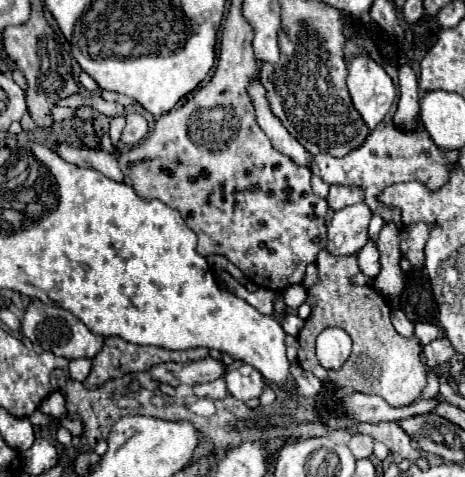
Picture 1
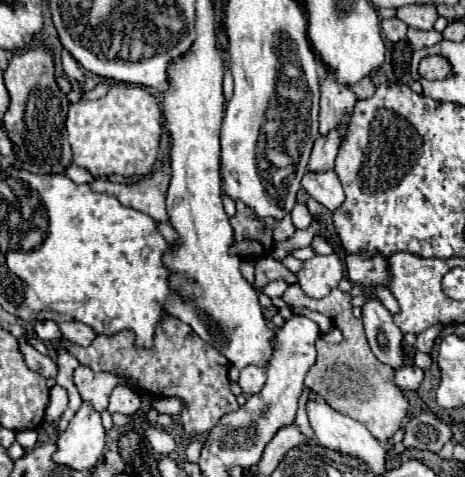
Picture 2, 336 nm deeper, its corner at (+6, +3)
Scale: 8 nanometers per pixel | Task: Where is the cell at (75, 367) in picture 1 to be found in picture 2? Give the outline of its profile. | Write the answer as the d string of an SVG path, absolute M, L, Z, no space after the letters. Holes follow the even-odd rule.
M54 385L50 389L50 403L46 407L46 415L44 415L44 425L38 427L38 431L44 431L52 421L58 421L64 413L64 409L68 407L68 393L64 387Z

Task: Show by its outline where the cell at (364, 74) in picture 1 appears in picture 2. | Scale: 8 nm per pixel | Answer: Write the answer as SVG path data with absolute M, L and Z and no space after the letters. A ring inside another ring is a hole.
M336 125L330 133L320 135L314 141L314 149L312 149L310 163L308 163L310 171L334 169L334 159L336 159L336 153L338 153L338 147L340 147L342 139L346 137L346 127L348 125Z

